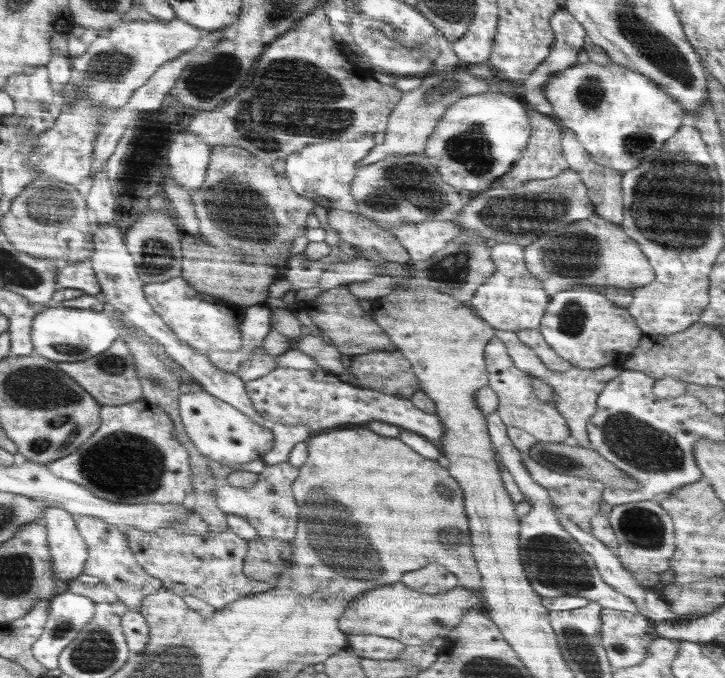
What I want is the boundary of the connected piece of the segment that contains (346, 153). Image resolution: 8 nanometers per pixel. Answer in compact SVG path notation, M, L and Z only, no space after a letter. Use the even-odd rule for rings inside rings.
M372 134L362 136L358 140L350 140L350 142L340 142L340 140L328 140L320 142L320 144L310 144L302 148L302 152L296 152L292 156L286 157L286 178L292 186L292 190L309 198L316 198L314 202L318 206L326 209L336 209L342 211L355 212L357 202L350 194L350 182L356 176L356 168L354 164L360 162L372 148L374 148L374 138ZM304 186L308 186L308 190L304 192Z

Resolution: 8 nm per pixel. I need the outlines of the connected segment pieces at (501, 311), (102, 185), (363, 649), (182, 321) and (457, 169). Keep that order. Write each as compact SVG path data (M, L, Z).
M498 242L491 248L491 260L495 271L476 289L474 298L468 302L484 322L501 331L518 332L523 328L539 330L549 296L542 283L531 274L522 260L522 248L508 242Z
M106 170L97 172L92 176L92 189L89 195L84 198L88 208L92 210L94 226L100 223L112 222L114 220L114 210L118 208L118 204L114 201L114 197L108 184L108 176Z
M348 635L348 648L355 650L361 659L396 660L402 656L405 645L389 637L376 635Z
M175 276L166 282L145 284L143 291L148 304L164 324L194 350L208 355L212 350L234 352L243 346L241 326L245 312L242 306L234 306L232 301L195 289L183 276Z
M488 91L461 98L446 109L436 129L428 136L426 152L446 184L455 190L481 193L506 174L522 156L528 144L528 106L503 94Z

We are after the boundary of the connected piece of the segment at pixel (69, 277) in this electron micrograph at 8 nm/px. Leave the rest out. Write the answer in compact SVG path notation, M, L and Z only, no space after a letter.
M90 259L72 264L61 264L57 270L57 290L77 288L92 296L101 295L101 286Z

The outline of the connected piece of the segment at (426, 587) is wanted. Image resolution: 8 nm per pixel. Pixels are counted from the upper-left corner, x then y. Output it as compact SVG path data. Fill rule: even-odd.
M430 563L414 570L414 572L406 572L401 581L410 588L428 596L436 596L436 594L444 594L448 590L453 589L457 584L458 577L449 571L444 565L438 563Z

